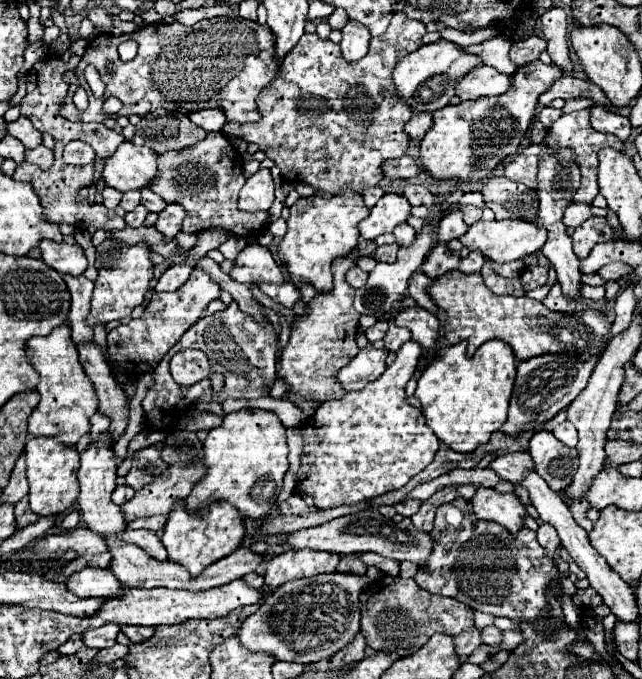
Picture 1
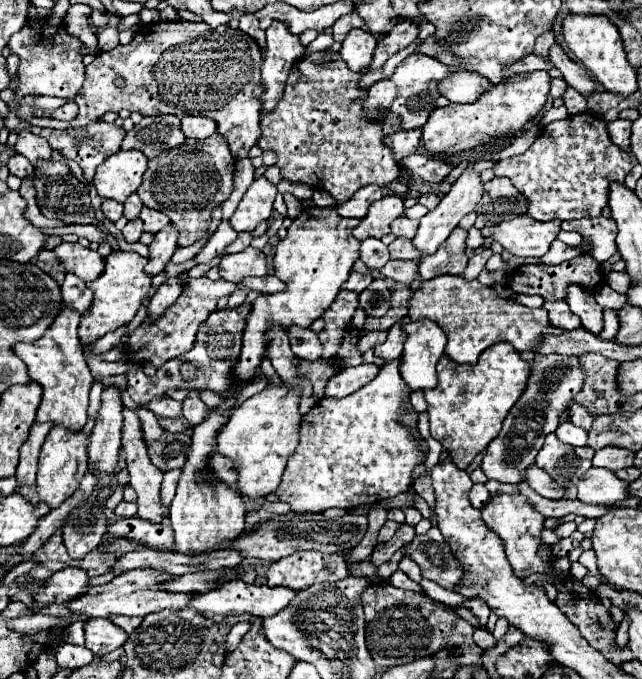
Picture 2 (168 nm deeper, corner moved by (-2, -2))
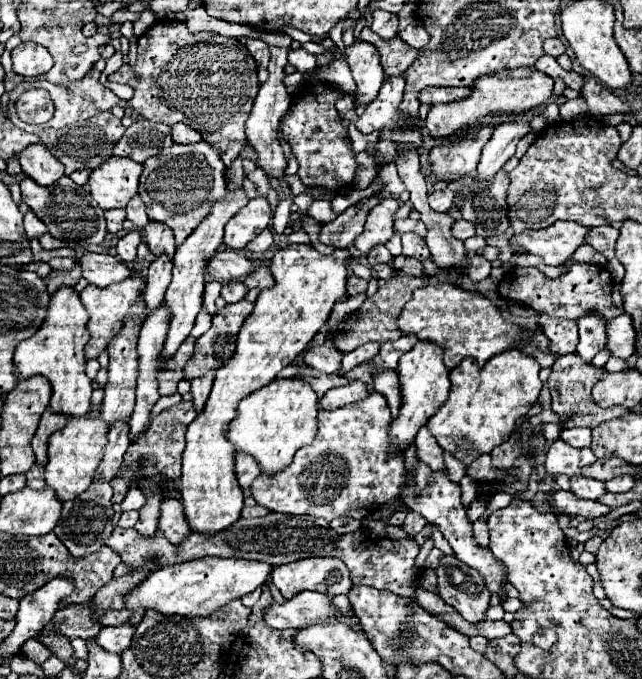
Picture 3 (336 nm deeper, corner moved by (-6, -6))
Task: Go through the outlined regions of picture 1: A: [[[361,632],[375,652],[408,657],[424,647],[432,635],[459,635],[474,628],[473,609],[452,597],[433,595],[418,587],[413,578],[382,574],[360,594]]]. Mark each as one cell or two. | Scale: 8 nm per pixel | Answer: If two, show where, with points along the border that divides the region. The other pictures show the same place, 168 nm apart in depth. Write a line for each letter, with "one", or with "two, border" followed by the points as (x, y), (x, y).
A: one

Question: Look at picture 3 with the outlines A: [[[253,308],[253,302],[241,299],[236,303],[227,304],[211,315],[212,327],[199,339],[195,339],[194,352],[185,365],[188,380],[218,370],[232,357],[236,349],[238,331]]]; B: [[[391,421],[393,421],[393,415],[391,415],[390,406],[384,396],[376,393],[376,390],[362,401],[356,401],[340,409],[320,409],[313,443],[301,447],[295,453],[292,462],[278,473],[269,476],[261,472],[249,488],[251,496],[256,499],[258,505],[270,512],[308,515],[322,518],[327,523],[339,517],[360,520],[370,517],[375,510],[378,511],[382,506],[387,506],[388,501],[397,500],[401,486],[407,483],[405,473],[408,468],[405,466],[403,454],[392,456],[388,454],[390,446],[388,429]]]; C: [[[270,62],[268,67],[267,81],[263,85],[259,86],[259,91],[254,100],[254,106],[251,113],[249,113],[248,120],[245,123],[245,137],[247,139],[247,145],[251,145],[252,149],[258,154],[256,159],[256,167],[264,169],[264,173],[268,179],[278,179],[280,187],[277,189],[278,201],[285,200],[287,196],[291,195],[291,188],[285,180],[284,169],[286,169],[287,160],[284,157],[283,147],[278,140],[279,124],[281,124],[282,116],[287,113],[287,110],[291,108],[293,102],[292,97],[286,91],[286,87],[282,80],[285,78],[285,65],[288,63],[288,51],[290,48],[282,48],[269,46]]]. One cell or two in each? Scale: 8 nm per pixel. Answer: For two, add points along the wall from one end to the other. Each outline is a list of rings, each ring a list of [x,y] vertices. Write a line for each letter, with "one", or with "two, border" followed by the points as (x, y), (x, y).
A: one
B: one
C: one

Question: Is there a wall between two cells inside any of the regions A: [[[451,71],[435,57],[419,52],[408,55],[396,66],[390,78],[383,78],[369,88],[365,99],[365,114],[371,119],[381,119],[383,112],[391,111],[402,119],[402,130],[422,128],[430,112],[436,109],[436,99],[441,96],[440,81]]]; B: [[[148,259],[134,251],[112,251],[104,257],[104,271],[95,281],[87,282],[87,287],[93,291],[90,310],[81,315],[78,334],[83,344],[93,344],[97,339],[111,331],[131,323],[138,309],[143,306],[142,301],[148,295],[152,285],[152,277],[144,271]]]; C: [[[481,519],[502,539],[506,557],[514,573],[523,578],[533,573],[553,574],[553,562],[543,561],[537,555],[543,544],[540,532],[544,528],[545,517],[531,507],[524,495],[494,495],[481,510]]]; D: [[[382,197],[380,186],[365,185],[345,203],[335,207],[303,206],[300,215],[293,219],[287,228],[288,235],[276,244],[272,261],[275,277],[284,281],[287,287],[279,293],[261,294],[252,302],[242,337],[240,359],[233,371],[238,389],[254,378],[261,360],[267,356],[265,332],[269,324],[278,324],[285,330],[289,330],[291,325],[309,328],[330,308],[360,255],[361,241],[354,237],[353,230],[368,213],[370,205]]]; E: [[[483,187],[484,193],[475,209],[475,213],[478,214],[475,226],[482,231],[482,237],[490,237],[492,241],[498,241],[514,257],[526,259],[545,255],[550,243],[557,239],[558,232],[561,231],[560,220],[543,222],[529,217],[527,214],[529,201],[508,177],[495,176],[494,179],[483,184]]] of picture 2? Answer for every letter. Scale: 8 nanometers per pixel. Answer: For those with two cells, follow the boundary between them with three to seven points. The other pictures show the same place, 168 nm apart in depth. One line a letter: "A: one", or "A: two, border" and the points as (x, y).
A: one
B: one
C: one
D: two, border (338, 205), (338, 210), (344, 216), (353, 216), (360, 219)
E: two, border (527, 214), (486, 225), (481, 230)

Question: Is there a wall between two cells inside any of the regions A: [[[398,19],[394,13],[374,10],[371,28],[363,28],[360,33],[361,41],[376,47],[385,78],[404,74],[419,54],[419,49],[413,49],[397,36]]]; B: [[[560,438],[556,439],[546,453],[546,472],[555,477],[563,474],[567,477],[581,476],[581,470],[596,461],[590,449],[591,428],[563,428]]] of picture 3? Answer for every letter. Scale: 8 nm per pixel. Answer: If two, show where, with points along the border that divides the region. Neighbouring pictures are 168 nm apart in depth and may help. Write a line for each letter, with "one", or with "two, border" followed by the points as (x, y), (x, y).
A: two, border (371, 27), (385, 40), (397, 36)
B: two, border (559, 438), (562, 438), (572, 446), (586, 446), (588, 448)

